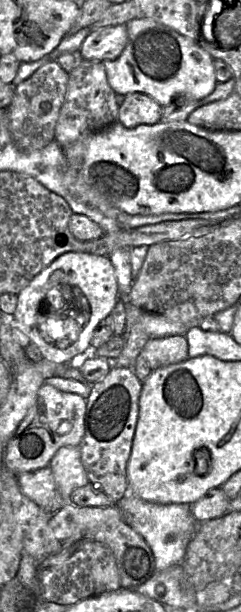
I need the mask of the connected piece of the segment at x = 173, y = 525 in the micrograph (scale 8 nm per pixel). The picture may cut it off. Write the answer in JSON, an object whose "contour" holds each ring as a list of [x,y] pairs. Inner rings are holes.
{"contour":[[[131,497],[120,502],[124,508],[124,518],[128,525],[142,535],[149,545],[155,560],[155,571],[163,571],[181,563],[189,540],[198,526],[198,521],[191,513],[190,505],[157,504],[138,497]]]}

